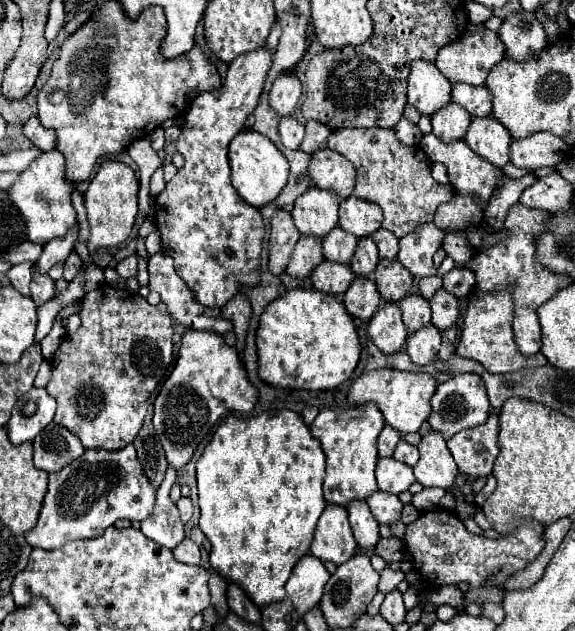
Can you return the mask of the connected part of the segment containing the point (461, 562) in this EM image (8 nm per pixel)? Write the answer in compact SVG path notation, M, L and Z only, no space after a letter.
M434 508L428 512L420 512L418 520L406 530L406 550L412 554L414 568L420 576L432 586L444 584L460 584L470 582L470 586L498 586L506 582L508 576L516 574L524 566L528 566L544 548L544 528L536 522L522 522L512 534L502 538L484 538L466 532L462 520L456 518L454 512L444 508Z

